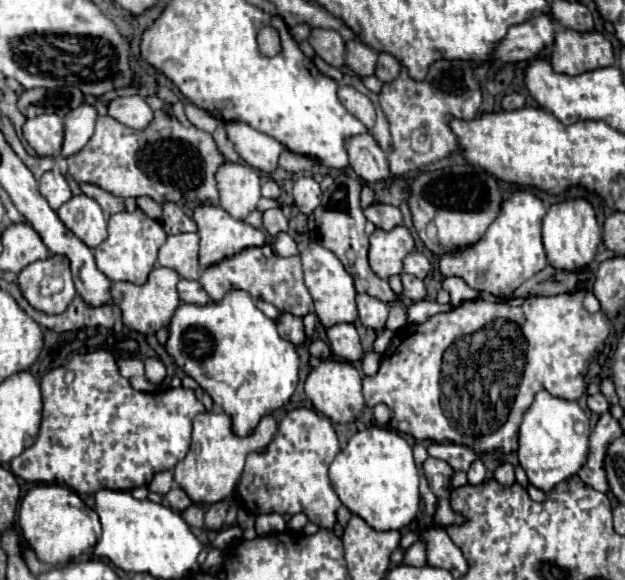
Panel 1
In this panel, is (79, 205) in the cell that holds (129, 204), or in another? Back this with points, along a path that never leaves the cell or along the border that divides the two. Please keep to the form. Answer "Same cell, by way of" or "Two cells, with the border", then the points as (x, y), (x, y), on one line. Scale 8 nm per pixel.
Two cells, with the border (83, 193), (86, 194), (86, 196), (89, 196), (90, 198), (96, 200), (96, 202), (98, 202), (98, 204), (102, 207), (102, 210), (108, 216)

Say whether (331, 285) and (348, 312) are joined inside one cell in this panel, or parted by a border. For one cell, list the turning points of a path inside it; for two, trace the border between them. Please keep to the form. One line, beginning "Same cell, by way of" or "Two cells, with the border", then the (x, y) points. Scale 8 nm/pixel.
Same cell, by way of (341, 290)

